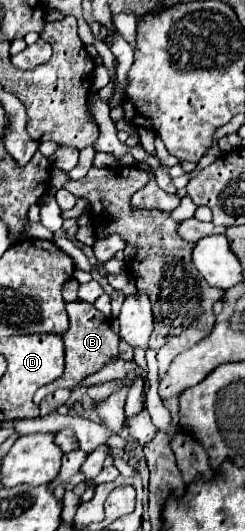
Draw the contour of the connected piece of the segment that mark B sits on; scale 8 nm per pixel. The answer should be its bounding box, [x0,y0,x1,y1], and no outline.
[35,302,119,405]

